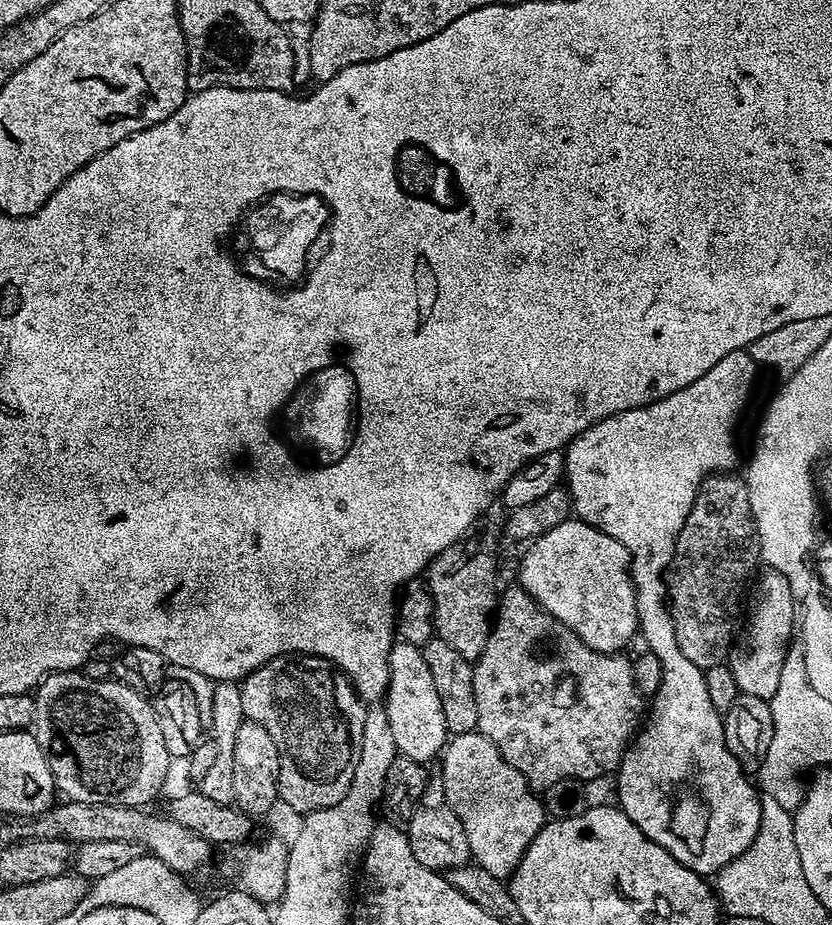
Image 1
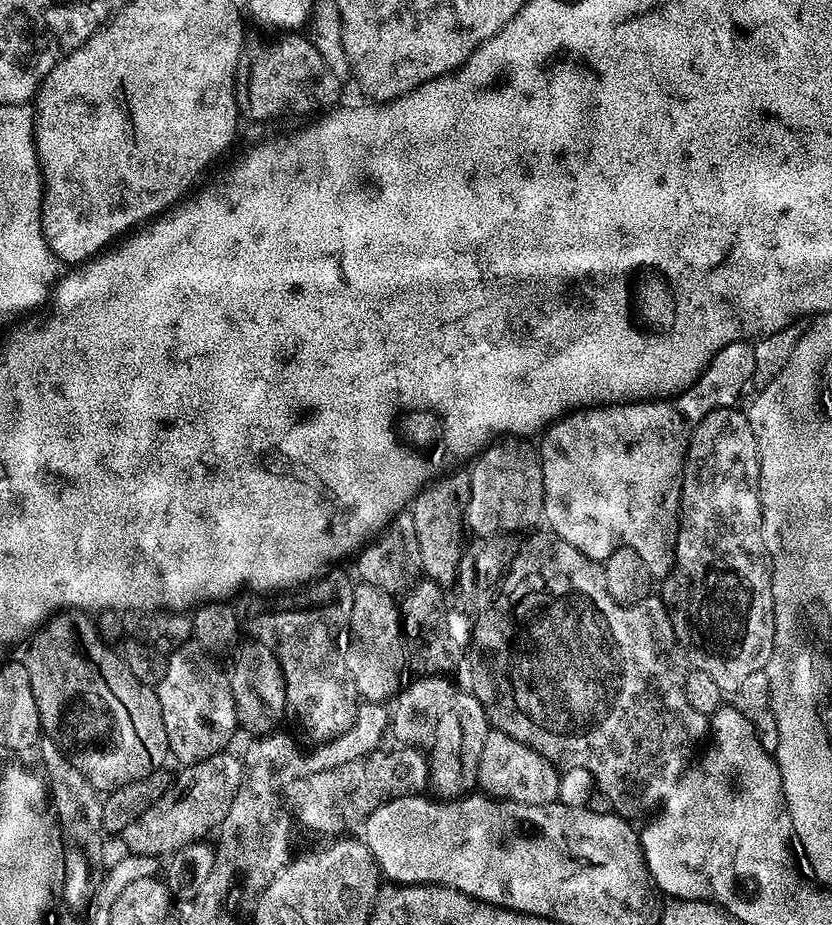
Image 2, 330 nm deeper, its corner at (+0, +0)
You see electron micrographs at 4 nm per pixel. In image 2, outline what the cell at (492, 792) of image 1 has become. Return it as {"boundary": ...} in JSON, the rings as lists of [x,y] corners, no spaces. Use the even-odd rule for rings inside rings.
{"boundary":[[[489,731],[478,762],[478,784],[487,795],[497,800],[513,800],[534,806],[555,804],[558,801],[559,781],[557,765],[550,763],[542,754],[510,738],[505,732]]]}

